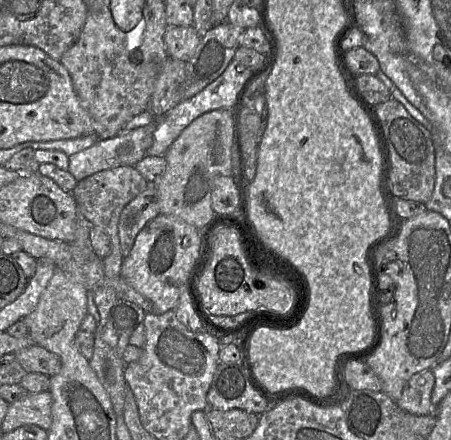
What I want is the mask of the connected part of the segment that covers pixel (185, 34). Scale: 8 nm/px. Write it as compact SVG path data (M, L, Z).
M167 26L163 39L168 57L188 61L201 36L193 26Z

